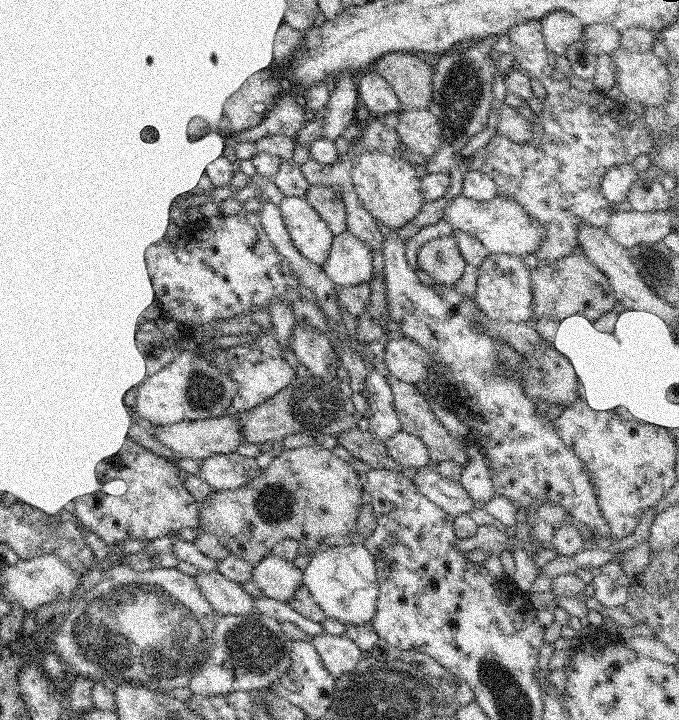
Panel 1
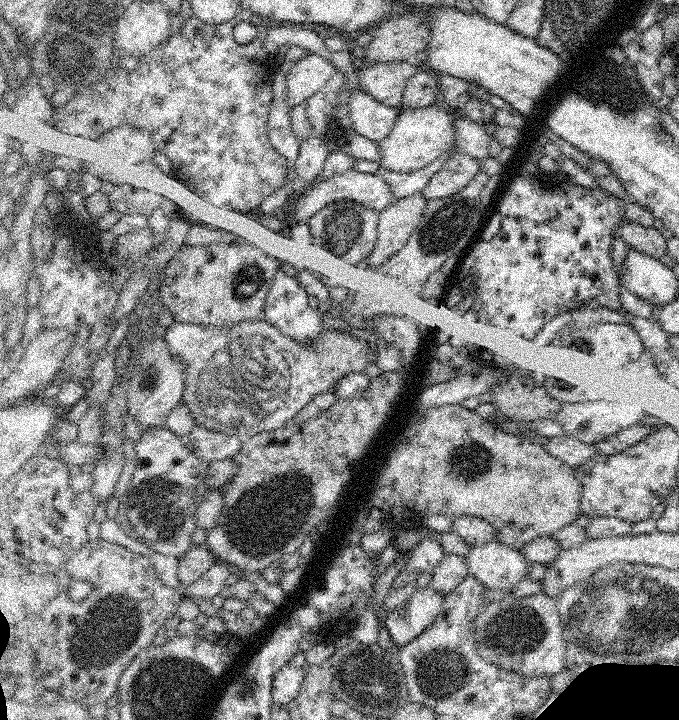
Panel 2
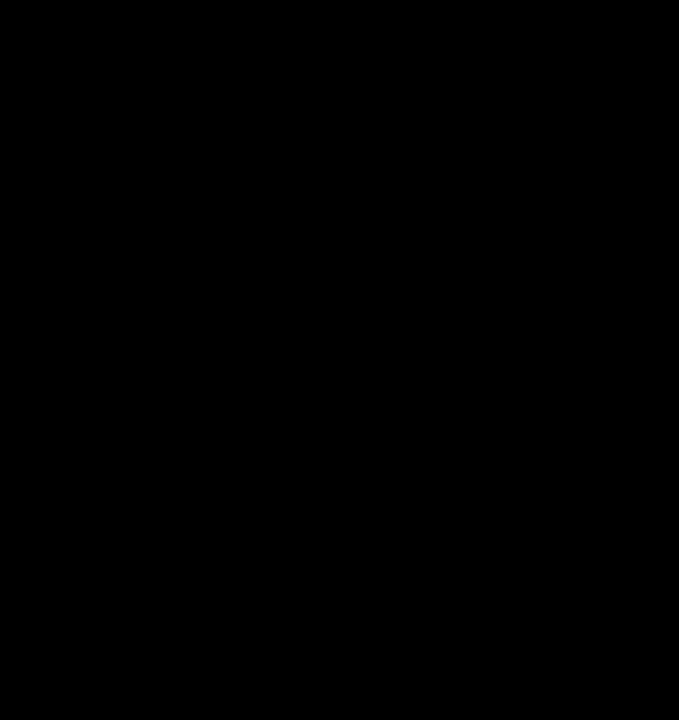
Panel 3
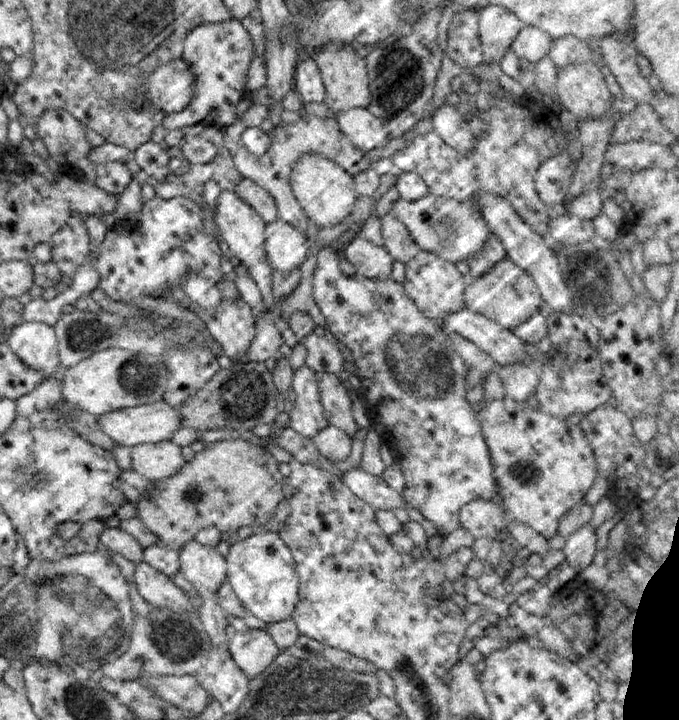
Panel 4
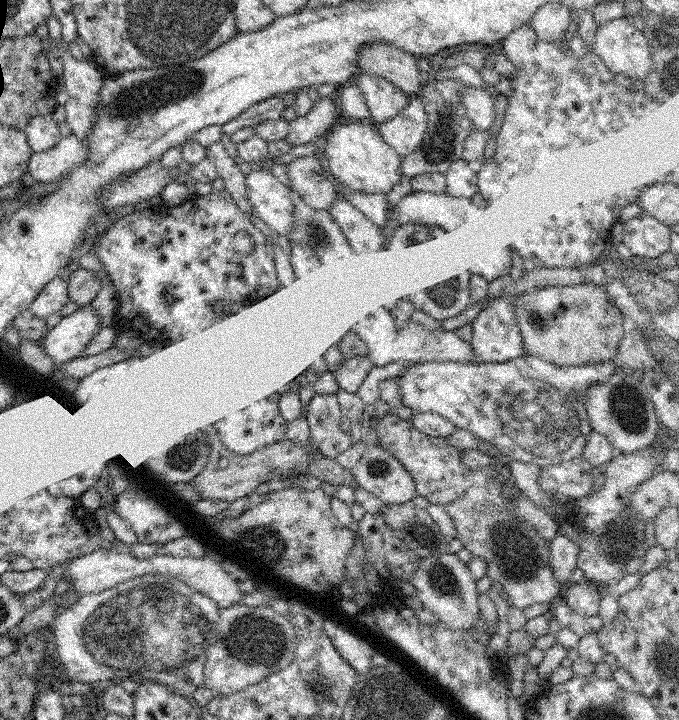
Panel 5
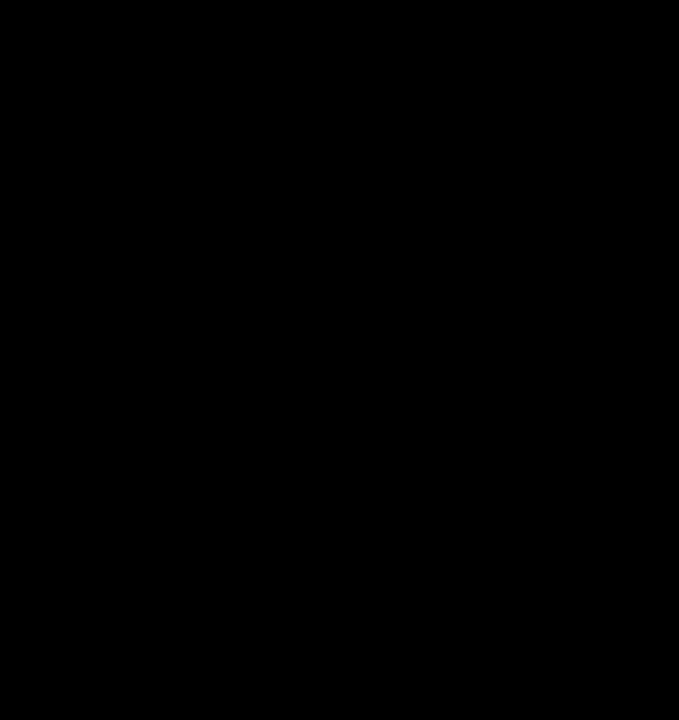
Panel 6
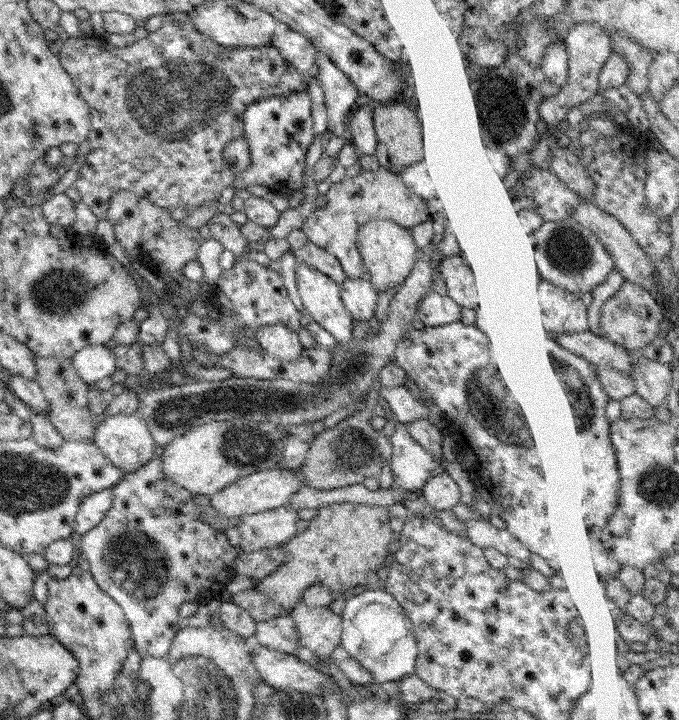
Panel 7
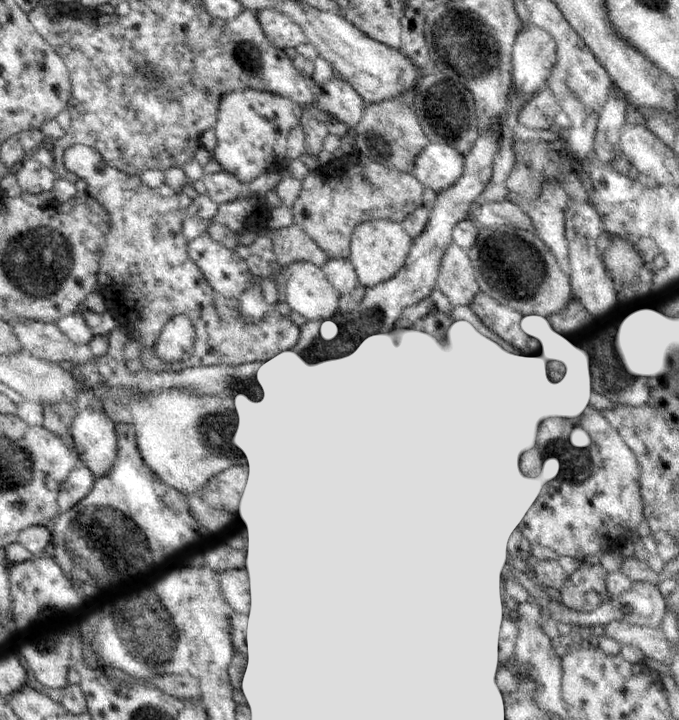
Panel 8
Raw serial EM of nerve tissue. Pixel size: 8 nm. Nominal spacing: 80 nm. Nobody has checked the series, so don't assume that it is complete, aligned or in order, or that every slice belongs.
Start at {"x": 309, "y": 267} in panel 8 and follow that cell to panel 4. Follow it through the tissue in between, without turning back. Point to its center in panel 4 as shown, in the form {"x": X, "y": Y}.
{"x": 242, "y": 228}

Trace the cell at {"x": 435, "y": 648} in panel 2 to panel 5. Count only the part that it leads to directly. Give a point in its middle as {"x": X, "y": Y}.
{"x": 277, "y": 712}

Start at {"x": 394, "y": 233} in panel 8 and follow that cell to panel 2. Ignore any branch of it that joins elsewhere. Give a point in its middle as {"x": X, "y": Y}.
{"x": 420, "y": 136}

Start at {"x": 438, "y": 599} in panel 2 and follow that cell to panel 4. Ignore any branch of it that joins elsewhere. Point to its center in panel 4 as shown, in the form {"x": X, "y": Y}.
{"x": 254, "y": 651}

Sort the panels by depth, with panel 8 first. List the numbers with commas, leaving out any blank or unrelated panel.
8, 7, 4, 1, 5, 2

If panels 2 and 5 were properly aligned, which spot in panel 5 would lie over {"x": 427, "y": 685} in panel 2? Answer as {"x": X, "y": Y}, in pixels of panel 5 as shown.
{"x": 328, "y": 698}

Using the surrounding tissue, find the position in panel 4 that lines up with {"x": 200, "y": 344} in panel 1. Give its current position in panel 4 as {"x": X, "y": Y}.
{"x": 125, "y": 331}

